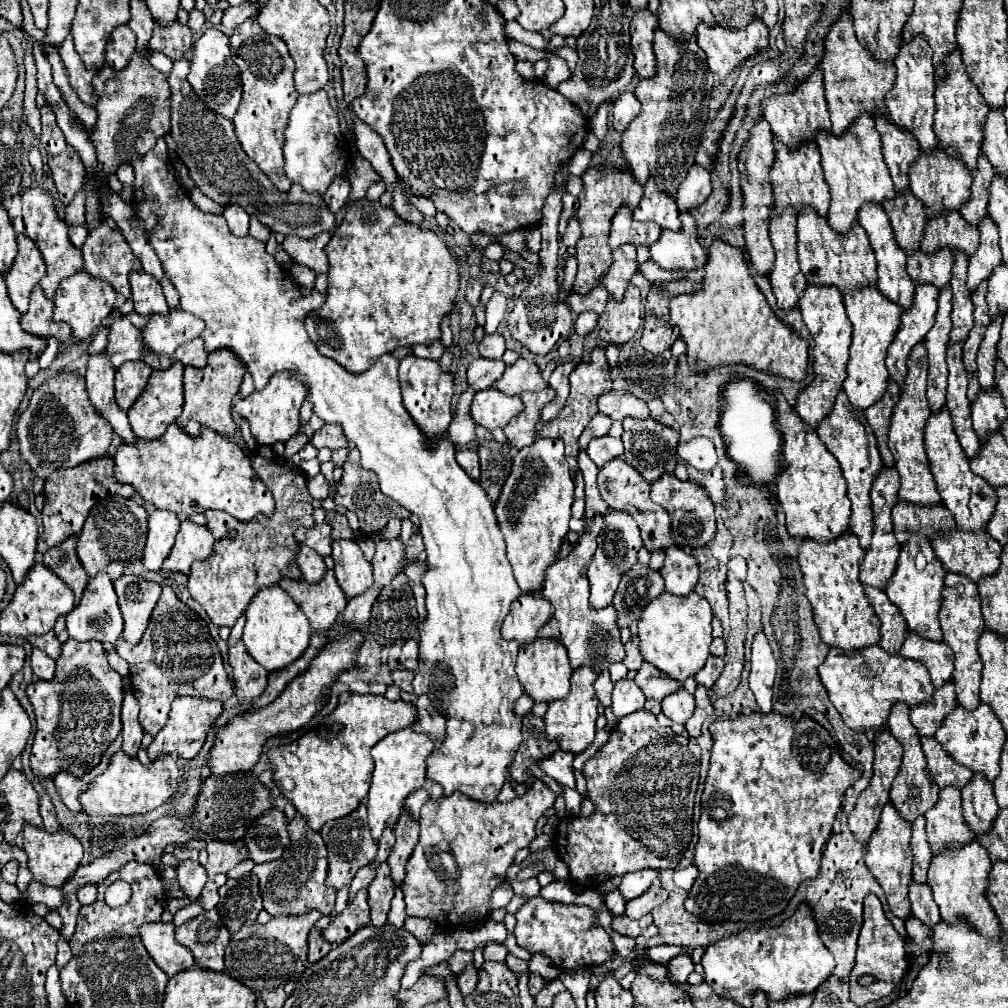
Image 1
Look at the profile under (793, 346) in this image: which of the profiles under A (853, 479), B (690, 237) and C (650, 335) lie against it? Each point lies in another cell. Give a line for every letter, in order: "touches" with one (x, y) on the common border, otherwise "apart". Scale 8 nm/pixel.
A: apart
B: touches (707, 257)
C: touches (676, 327)

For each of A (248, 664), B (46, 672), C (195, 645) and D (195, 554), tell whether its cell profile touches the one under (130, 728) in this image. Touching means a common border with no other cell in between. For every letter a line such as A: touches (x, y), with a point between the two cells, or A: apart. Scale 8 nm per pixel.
A: apart
B: apart
C: touches (138, 708)
D: apart

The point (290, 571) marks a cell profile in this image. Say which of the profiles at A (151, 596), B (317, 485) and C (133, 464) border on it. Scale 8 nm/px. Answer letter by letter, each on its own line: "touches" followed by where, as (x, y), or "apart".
A: apart
B: touches (307, 488)
C: touches (257, 514)

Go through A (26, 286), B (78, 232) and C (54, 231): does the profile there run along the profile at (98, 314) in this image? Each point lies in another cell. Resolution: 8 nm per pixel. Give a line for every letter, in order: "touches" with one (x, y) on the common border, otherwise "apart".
A: apart
B: apart
C: touches (64, 279)

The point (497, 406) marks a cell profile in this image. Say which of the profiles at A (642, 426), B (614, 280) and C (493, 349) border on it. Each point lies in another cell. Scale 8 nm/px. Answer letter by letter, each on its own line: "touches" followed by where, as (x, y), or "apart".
A: apart
B: apart
C: apart

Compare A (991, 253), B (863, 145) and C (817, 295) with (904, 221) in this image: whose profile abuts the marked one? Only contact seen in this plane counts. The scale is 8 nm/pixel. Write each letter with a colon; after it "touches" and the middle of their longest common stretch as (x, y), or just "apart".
A: apart
B: touches (889, 199)
C: apart

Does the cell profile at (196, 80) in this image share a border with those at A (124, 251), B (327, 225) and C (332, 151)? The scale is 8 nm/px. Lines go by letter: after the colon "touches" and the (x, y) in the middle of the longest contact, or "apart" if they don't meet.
A: apart
B: touches (199, 98)
C: apart

